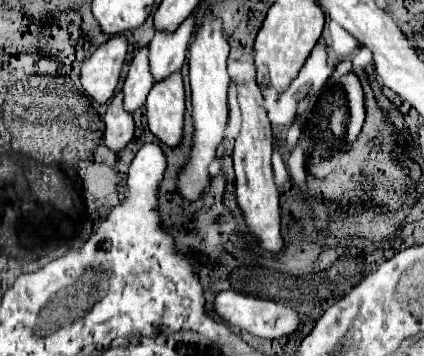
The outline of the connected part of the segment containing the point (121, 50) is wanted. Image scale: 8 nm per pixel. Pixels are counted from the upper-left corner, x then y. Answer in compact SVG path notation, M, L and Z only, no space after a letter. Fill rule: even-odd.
M124 34L112 36L104 42L84 64L80 70L84 92L96 102L106 102L112 98L114 88L120 80L122 64L126 60L128 40Z

